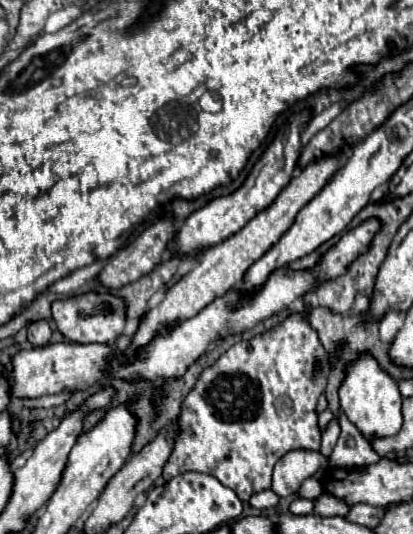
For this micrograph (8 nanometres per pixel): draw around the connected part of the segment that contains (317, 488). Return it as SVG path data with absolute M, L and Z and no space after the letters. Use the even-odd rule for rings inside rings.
M314 477L306 479L298 490L300 497L310 500L317 499L322 492L322 484Z

